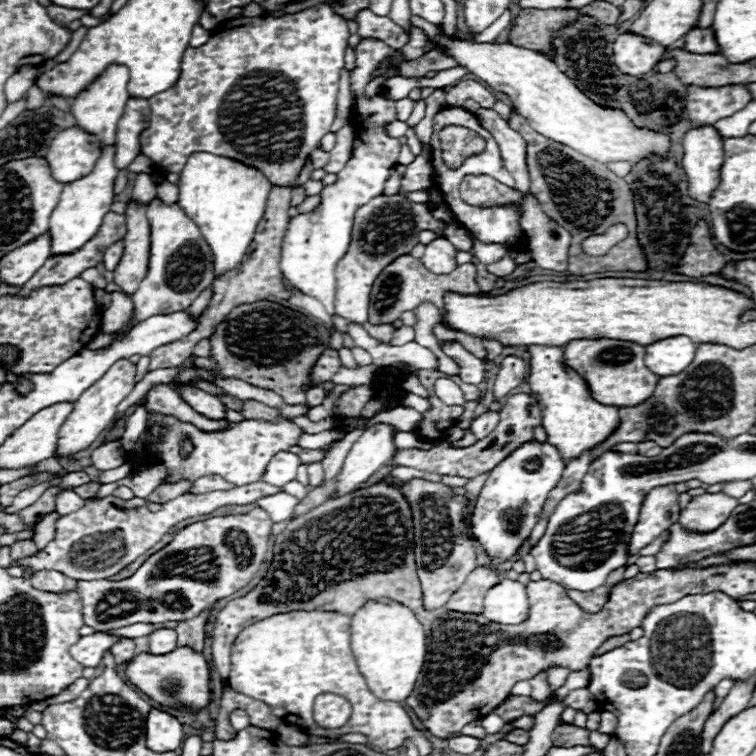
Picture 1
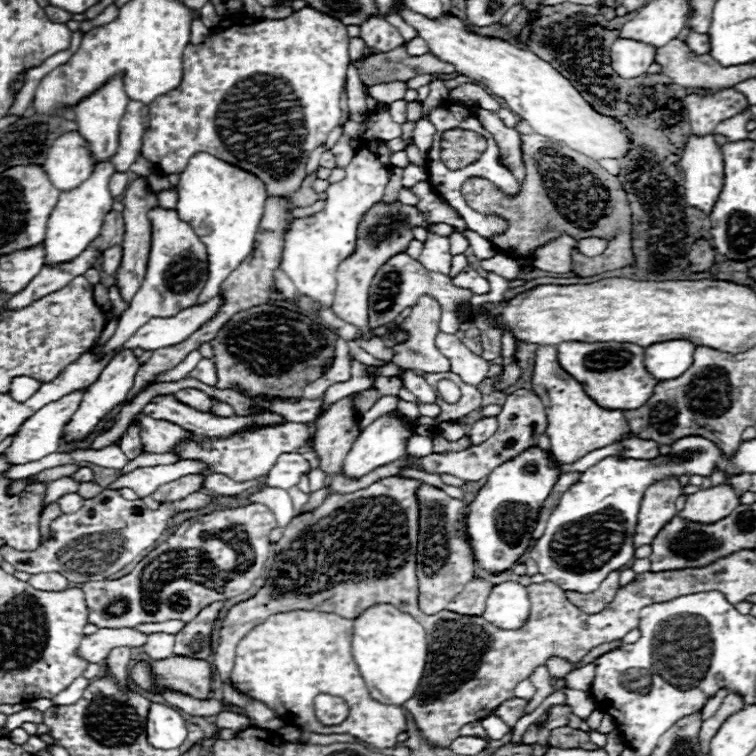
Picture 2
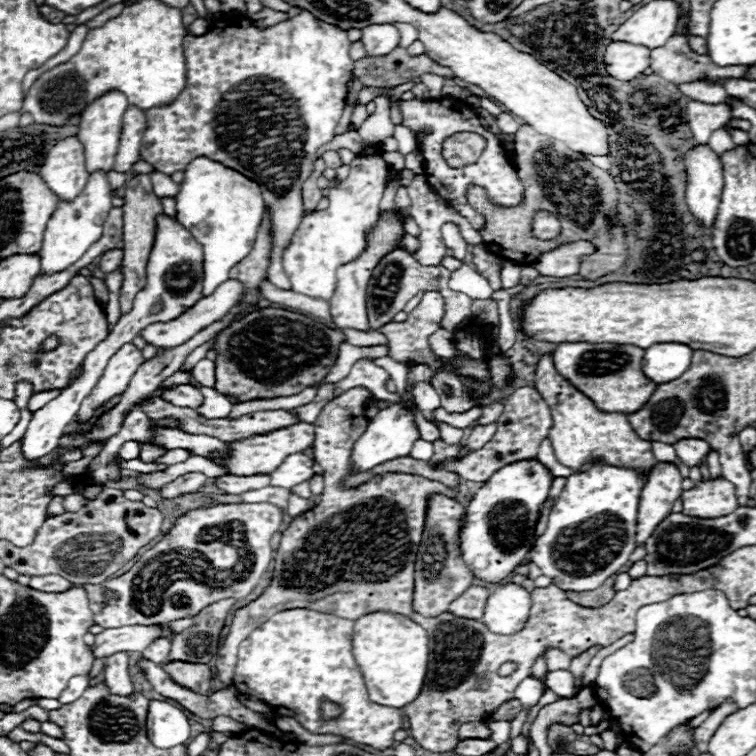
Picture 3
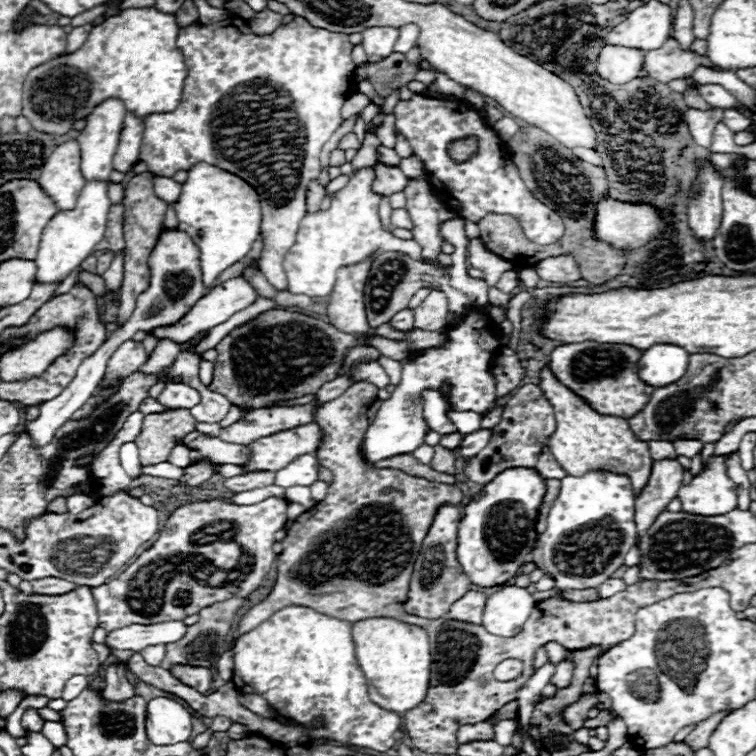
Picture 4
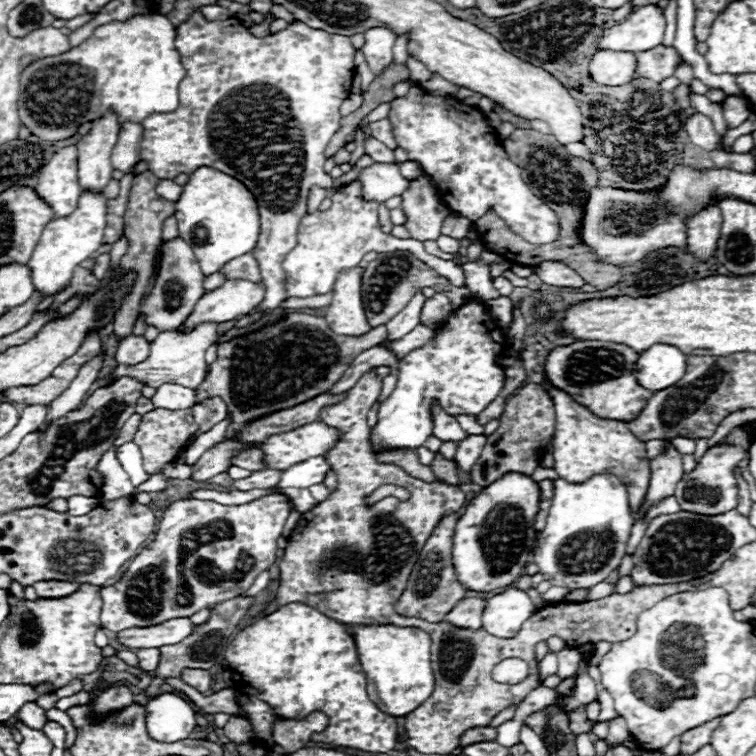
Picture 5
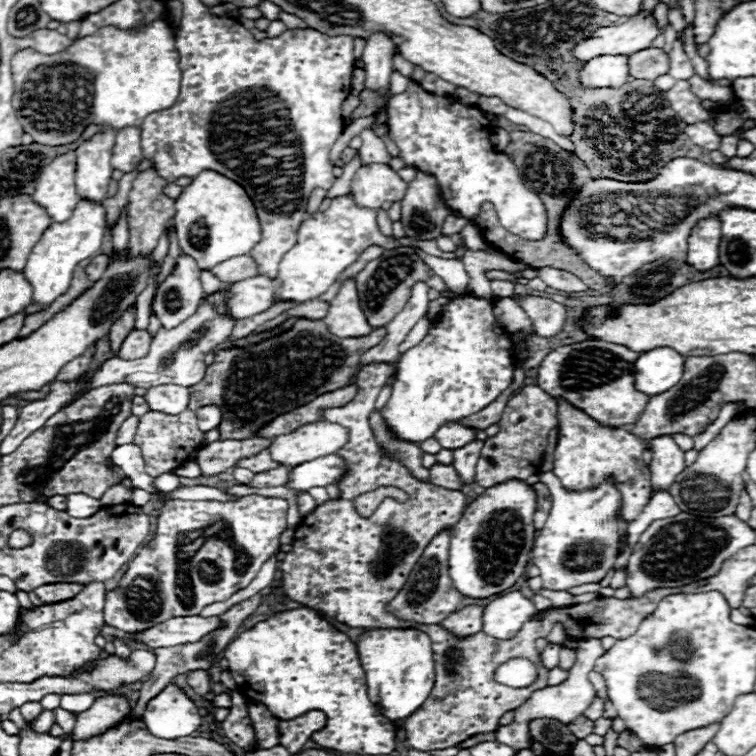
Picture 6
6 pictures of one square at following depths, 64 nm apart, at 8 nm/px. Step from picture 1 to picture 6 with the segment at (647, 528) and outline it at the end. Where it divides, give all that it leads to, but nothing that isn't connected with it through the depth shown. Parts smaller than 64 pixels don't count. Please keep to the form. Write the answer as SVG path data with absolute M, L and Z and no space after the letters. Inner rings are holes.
M656 436L656 440L646 442L652 450L652 490L668 490L676 474L684 470L684 452L678 448L672 436Z

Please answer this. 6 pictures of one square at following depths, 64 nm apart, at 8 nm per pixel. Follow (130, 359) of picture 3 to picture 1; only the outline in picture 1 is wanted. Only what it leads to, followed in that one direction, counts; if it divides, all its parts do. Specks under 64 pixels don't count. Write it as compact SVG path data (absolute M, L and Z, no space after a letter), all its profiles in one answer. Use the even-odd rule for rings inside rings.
M118 360L96 384L92 384L92 388L88 388L80 396L72 414L68 416L68 420L64 422L64 426L58 432L56 456L68 456L72 452L80 452L80 450L88 448L92 442L98 440L102 430L108 428L110 420L116 416L118 404L132 392L134 384L136 384L134 376L136 376L136 364L130 362L130 360Z

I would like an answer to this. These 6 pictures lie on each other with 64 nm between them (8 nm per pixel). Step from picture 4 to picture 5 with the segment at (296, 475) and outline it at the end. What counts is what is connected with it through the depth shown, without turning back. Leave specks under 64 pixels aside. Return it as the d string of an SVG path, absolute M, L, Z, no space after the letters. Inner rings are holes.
M322 456L308 458L300 464L294 464L292 468L282 472L280 478L280 488L310 488L314 484L322 484L326 474L332 470L328 460Z

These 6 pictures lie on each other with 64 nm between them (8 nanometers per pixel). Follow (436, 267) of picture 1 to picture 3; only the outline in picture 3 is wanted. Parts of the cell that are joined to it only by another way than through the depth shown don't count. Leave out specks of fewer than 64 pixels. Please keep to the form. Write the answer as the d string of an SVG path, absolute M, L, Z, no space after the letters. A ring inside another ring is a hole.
M424 174L416 176L416 178L412 180L412 184L406 186L406 190L408 190L408 196L410 196L408 214L416 220L418 228L420 228L420 236L418 236L420 250L414 254L414 258L416 258L420 264L424 264L424 266L436 266L436 264L440 264L442 256L446 254L446 246L444 246L444 240L442 240L442 236L440 236L440 228L442 228L442 224L446 224L446 222L458 224L460 230L462 230L462 236L466 238L468 244L484 244L484 240L480 238L480 232L476 232L476 230L468 224L468 220L464 220L454 208L448 208L448 204L446 204L440 196L436 196L436 194L432 192L432 188L430 188L430 184L426 182L426 176L424 176Z

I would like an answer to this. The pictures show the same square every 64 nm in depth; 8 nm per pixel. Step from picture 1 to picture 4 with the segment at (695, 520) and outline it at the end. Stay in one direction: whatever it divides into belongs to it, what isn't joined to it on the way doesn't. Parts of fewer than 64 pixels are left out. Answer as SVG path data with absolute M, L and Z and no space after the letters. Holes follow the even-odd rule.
M710 456L706 460L706 466L700 474L692 478L690 484L682 484L678 492L678 500L682 502L682 510L690 514L702 514L702 516L718 516L726 514L736 508L736 484L730 480L726 472L726 456Z

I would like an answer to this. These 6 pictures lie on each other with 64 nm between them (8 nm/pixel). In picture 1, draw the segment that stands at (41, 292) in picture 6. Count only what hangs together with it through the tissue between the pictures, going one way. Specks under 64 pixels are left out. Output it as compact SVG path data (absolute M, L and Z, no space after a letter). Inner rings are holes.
M110 146L96 160L96 166L90 176L84 176L82 180L64 186L64 190L60 194L60 202L50 216L50 230L48 230L50 238L52 238L50 254L54 254L54 256L72 254L78 248L82 248L88 240L92 240L92 236L96 236L96 232L102 224L102 218L108 214L108 210L114 202L112 184L114 184L116 174L118 174L118 168L114 164L114 146Z

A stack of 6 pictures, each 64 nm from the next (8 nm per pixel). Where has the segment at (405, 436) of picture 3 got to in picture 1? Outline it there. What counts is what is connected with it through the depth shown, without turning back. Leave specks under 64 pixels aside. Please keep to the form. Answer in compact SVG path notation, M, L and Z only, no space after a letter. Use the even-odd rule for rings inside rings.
M374 424L364 430L344 458L342 470L336 476L338 492L334 496L354 492L356 486L366 482L374 472L378 472L378 468L392 462L394 454L398 452L394 446L394 434L396 428L390 424Z

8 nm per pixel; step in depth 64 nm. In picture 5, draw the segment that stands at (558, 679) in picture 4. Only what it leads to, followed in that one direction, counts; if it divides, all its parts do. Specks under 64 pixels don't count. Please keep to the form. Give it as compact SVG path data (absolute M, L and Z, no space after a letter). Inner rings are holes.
M564 646L560 652L558 652L558 674L562 678L568 678L572 676L572 672L576 672L576 666L580 662L580 652L576 652L576 648L570 648L570 646Z

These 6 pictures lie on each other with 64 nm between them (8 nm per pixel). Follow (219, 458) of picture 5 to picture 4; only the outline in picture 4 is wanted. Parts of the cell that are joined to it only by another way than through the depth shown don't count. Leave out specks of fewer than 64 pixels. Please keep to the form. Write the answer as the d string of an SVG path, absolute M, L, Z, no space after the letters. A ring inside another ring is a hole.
M202 458L198 464L192 464L186 468L186 476L182 478L182 482L186 482L188 486L198 486L198 484L206 482L208 478L212 478L214 474L216 474L214 462Z

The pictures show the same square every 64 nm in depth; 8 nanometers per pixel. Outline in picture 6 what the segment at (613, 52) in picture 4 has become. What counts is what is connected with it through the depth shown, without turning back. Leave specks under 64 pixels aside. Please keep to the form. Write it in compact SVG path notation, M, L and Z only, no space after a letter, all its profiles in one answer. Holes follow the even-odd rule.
M598 56L580 70L580 84L584 88L620 88L626 84L626 78L626 56Z

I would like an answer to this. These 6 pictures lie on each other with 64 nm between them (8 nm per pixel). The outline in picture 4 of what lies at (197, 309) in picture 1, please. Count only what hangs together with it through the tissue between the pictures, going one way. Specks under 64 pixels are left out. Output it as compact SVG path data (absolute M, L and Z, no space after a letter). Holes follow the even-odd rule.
M202 162L188 170L188 178L182 184L178 202L174 202L174 210L178 216L178 228L200 248L200 264L206 286L210 286L220 272L242 260L260 234L262 210L256 190L238 176L212 164Z

